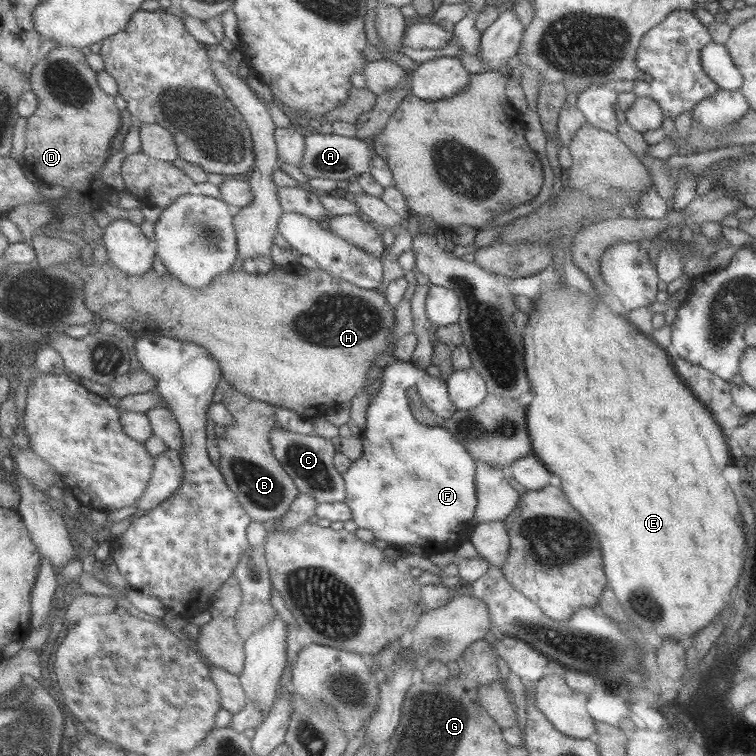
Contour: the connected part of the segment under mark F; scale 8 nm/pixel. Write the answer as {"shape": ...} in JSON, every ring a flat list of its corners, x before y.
{"shape":[[394,360,388,364,384,368,382,388,371,399,368,426,361,437,364,443,363,457,356,459,353,468,344,474,349,493,346,502,352,507,354,521,359,528,372,531,377,539,387,541,393,547,403,550,406,544,414,544,425,552,456,551,469,535,480,506,478,461,452,430,438,425,428,426,416,418,410,402,412,388,417,388,423,402,444,419,452,418,459,411,452,400,449,381,446,379,436,378,410,361]]}

